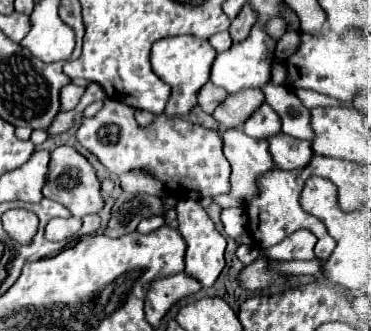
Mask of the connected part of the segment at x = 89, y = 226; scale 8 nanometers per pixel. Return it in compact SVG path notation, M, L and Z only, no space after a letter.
M85 215L81 221L83 221L81 235L91 235L91 233L97 233L101 229L101 217L99 215Z

